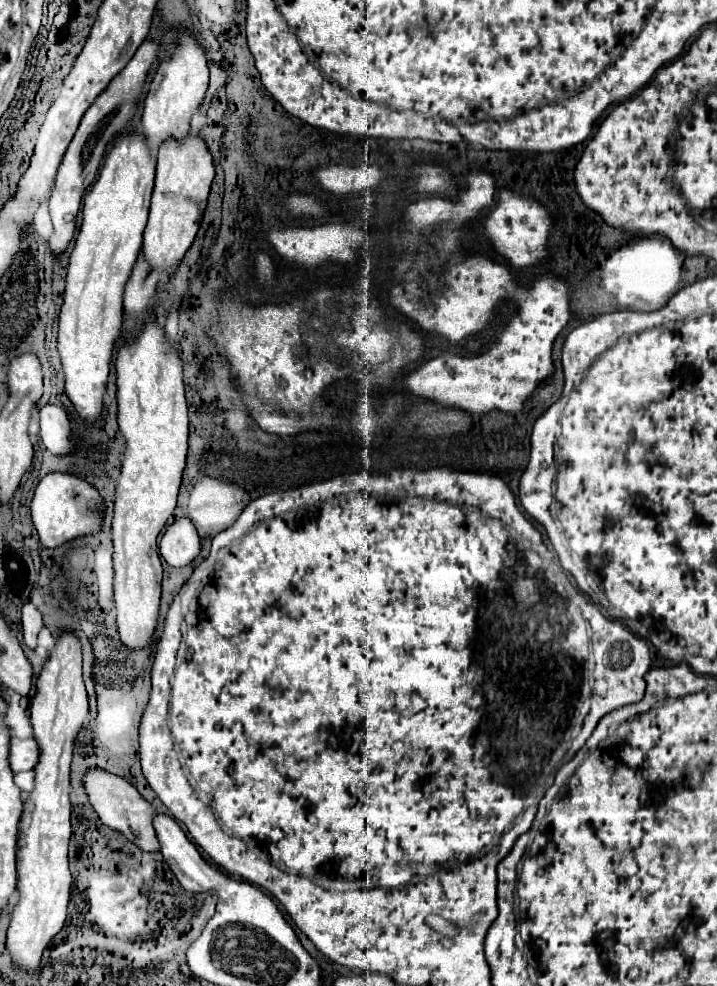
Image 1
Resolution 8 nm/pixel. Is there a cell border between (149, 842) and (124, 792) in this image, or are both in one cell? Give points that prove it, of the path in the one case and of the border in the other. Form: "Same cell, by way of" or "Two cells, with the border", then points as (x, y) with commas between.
Same cell, by way of (136, 821)

